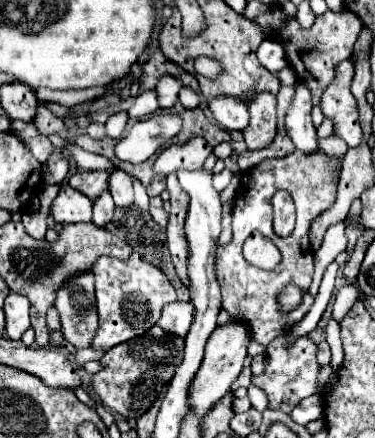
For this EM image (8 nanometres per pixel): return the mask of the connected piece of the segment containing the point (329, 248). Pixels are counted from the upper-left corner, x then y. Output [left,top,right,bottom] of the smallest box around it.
[309,223,347,295]

